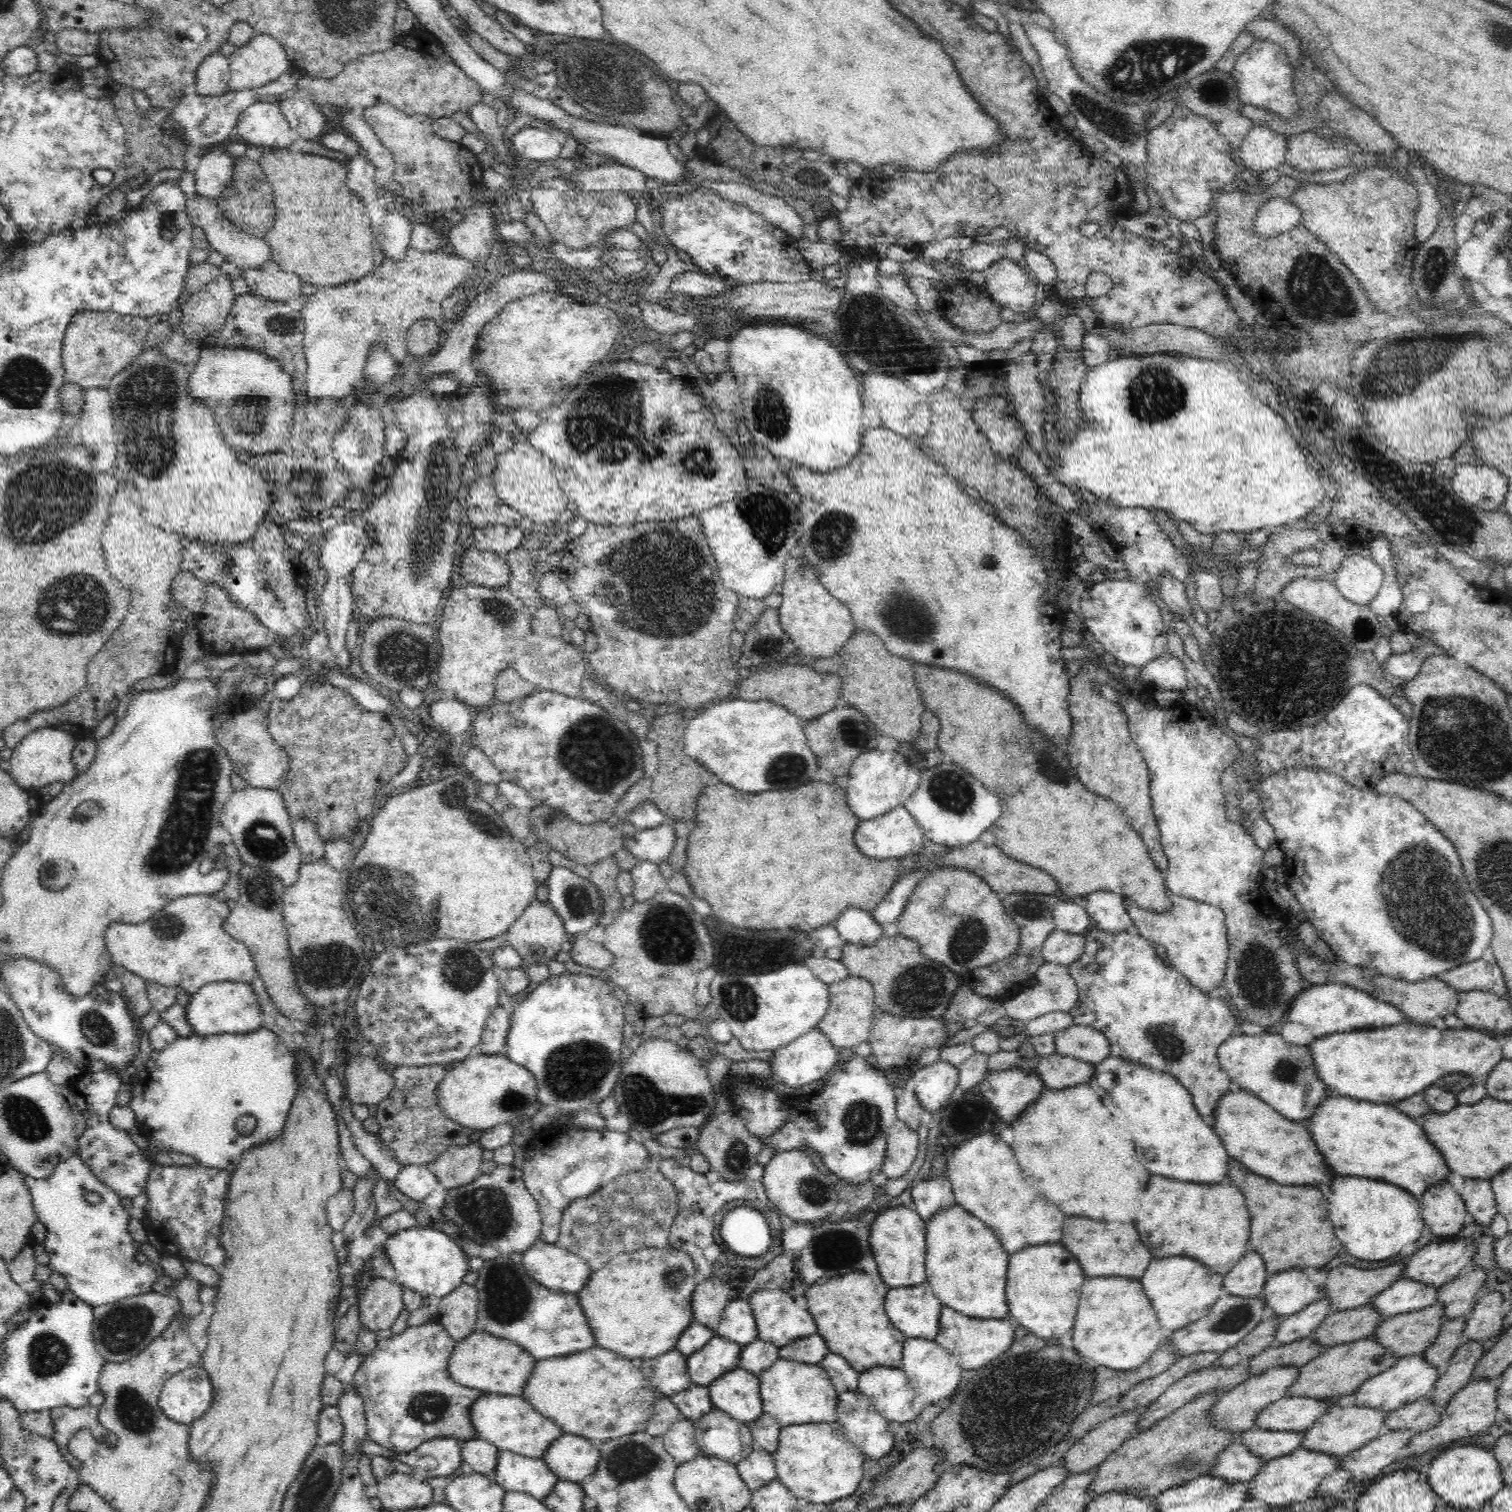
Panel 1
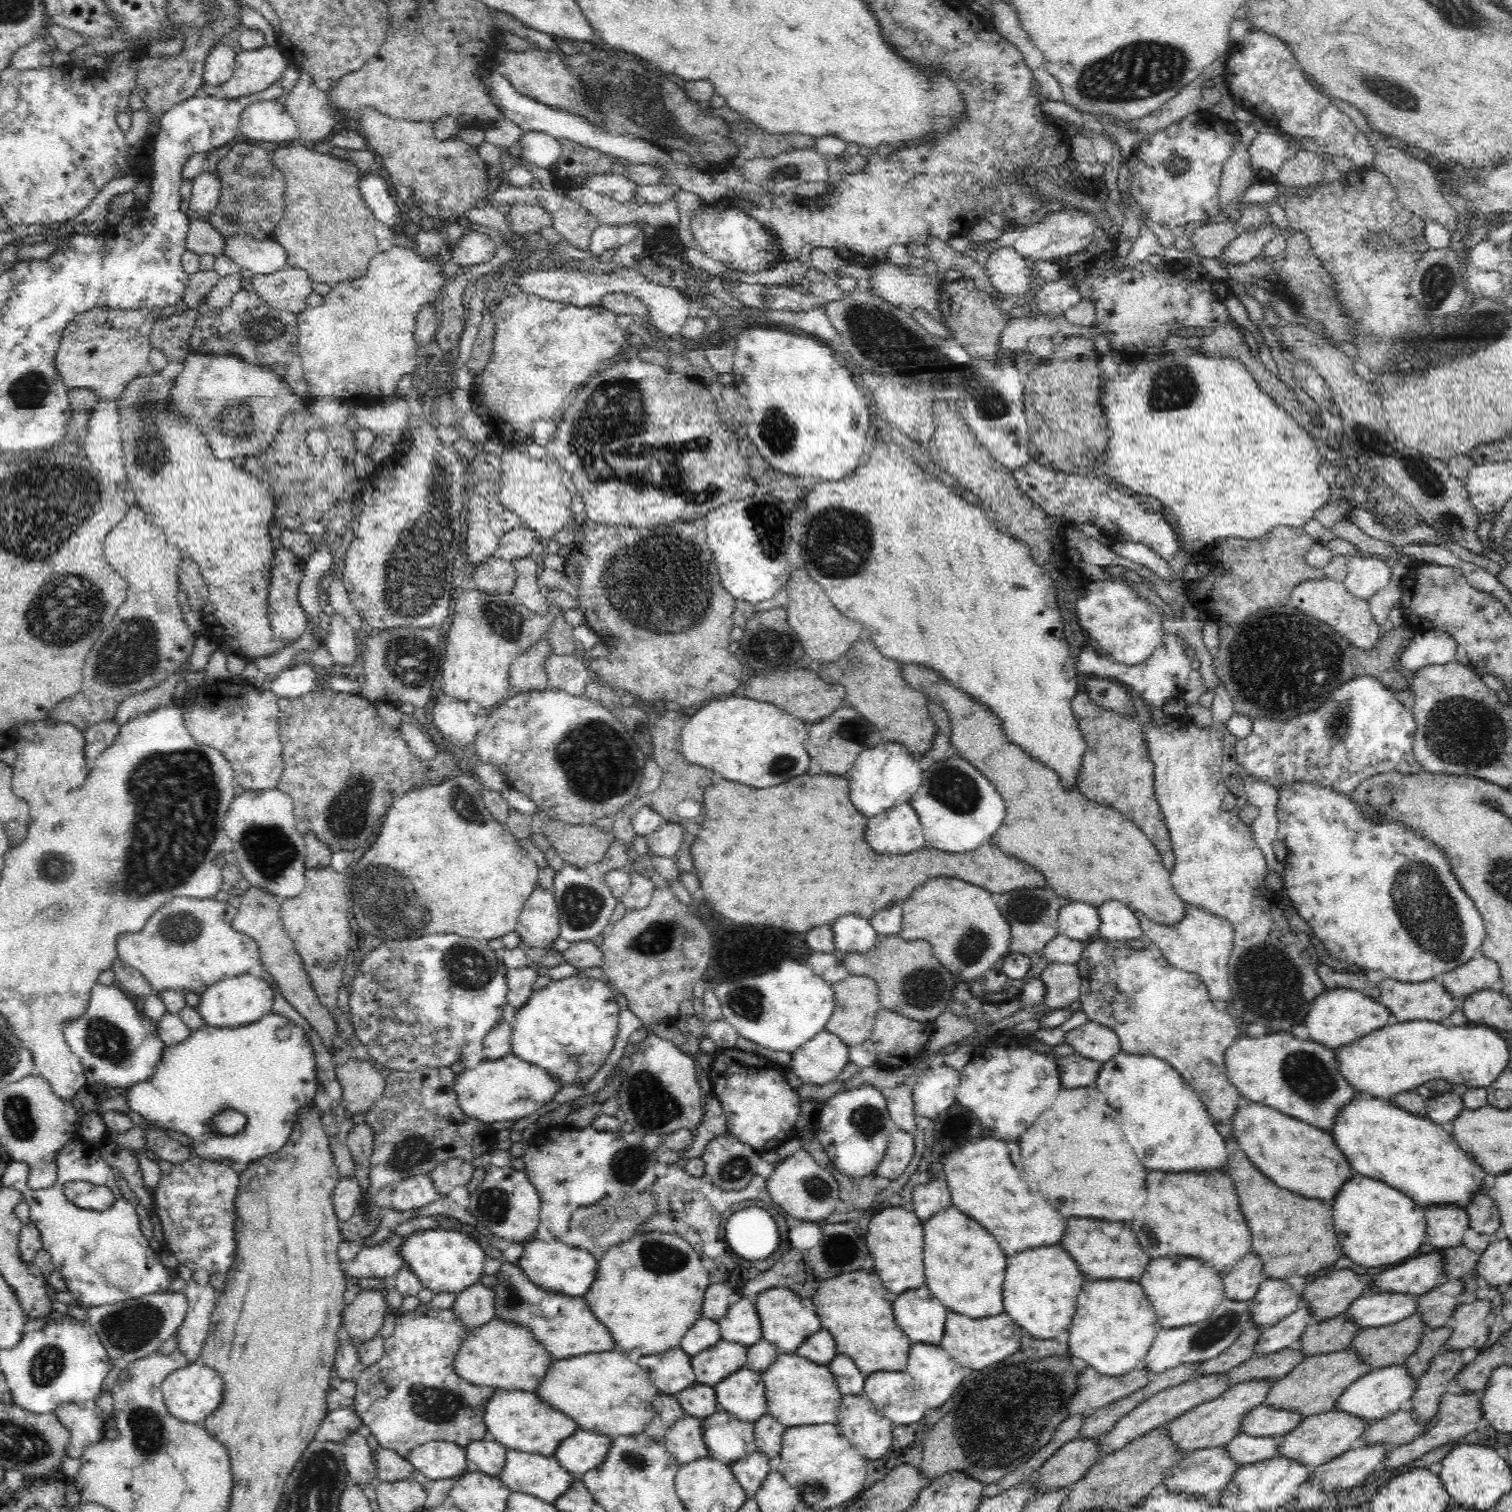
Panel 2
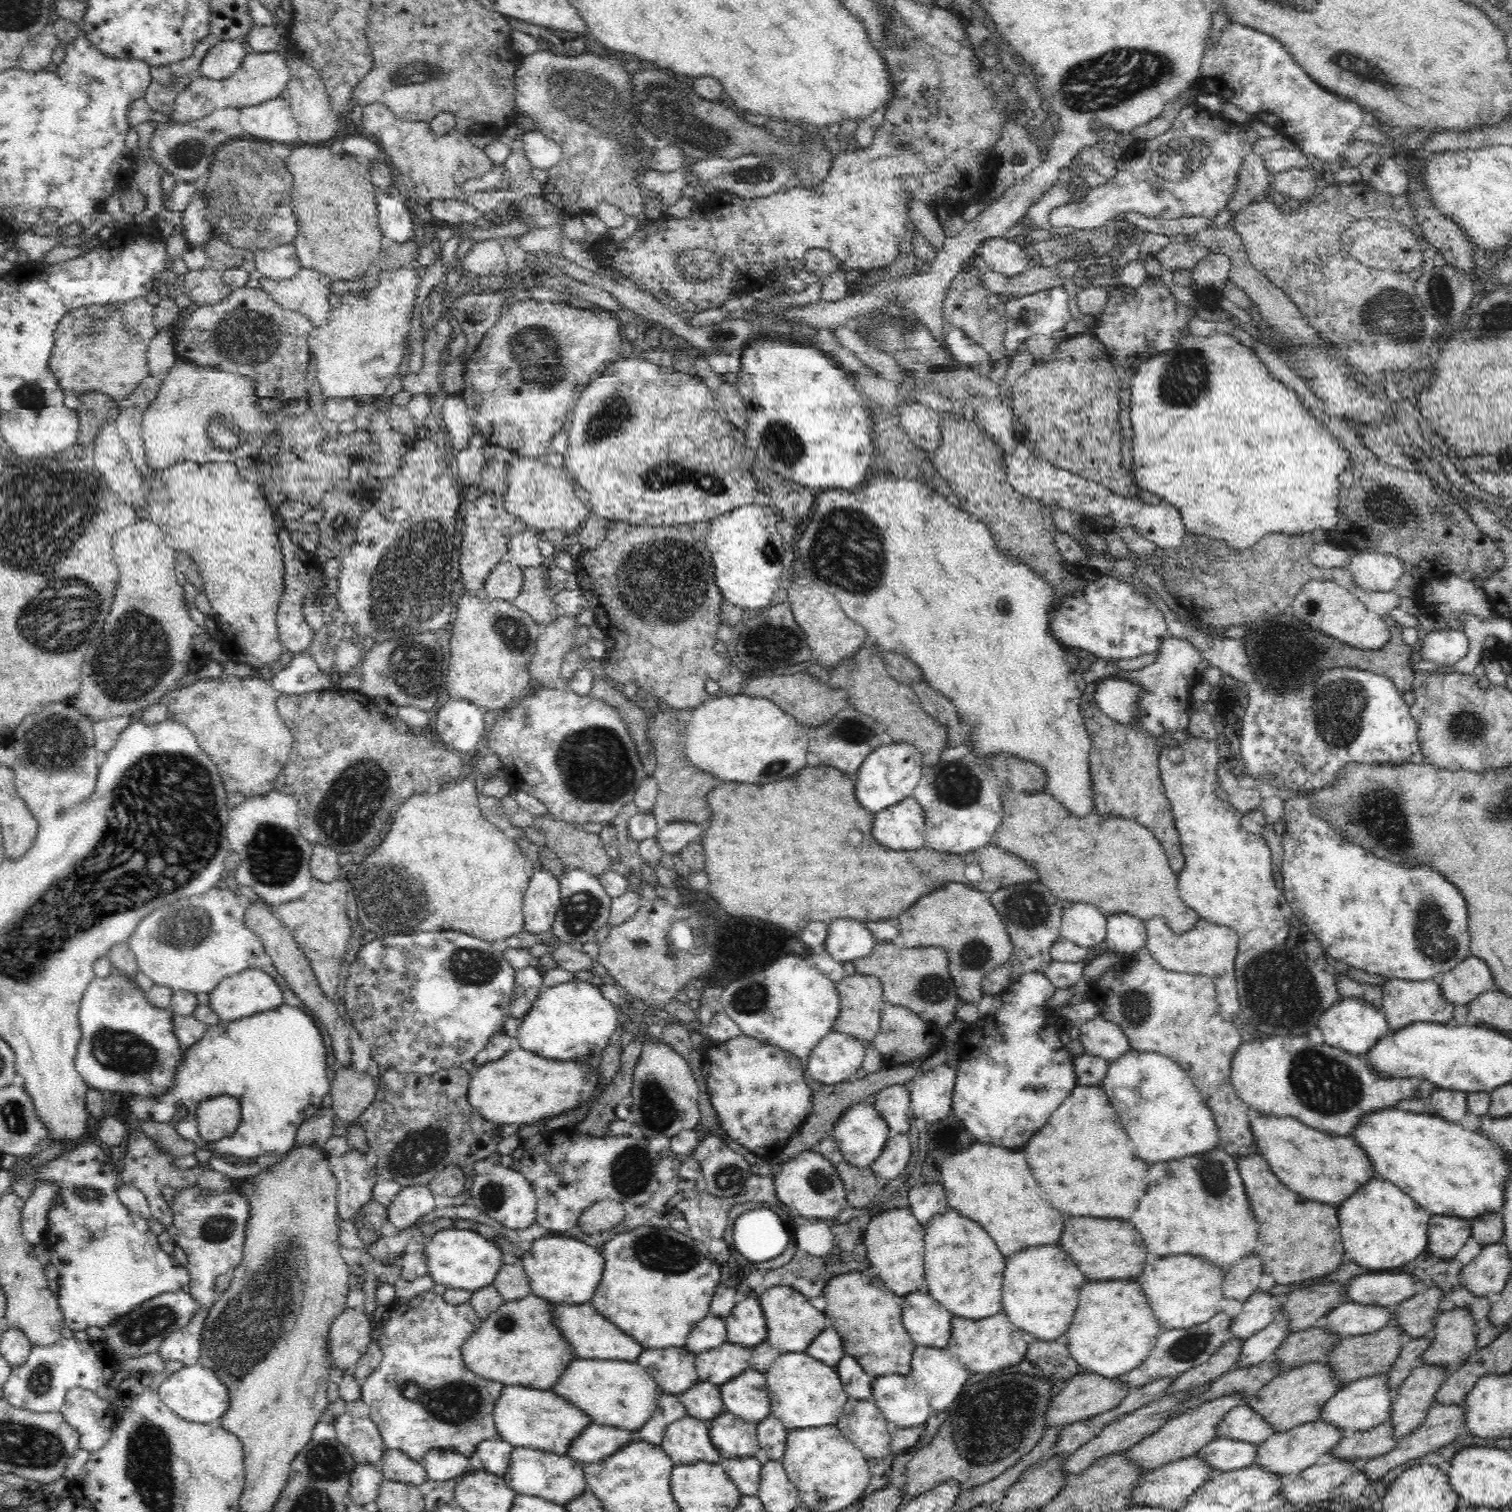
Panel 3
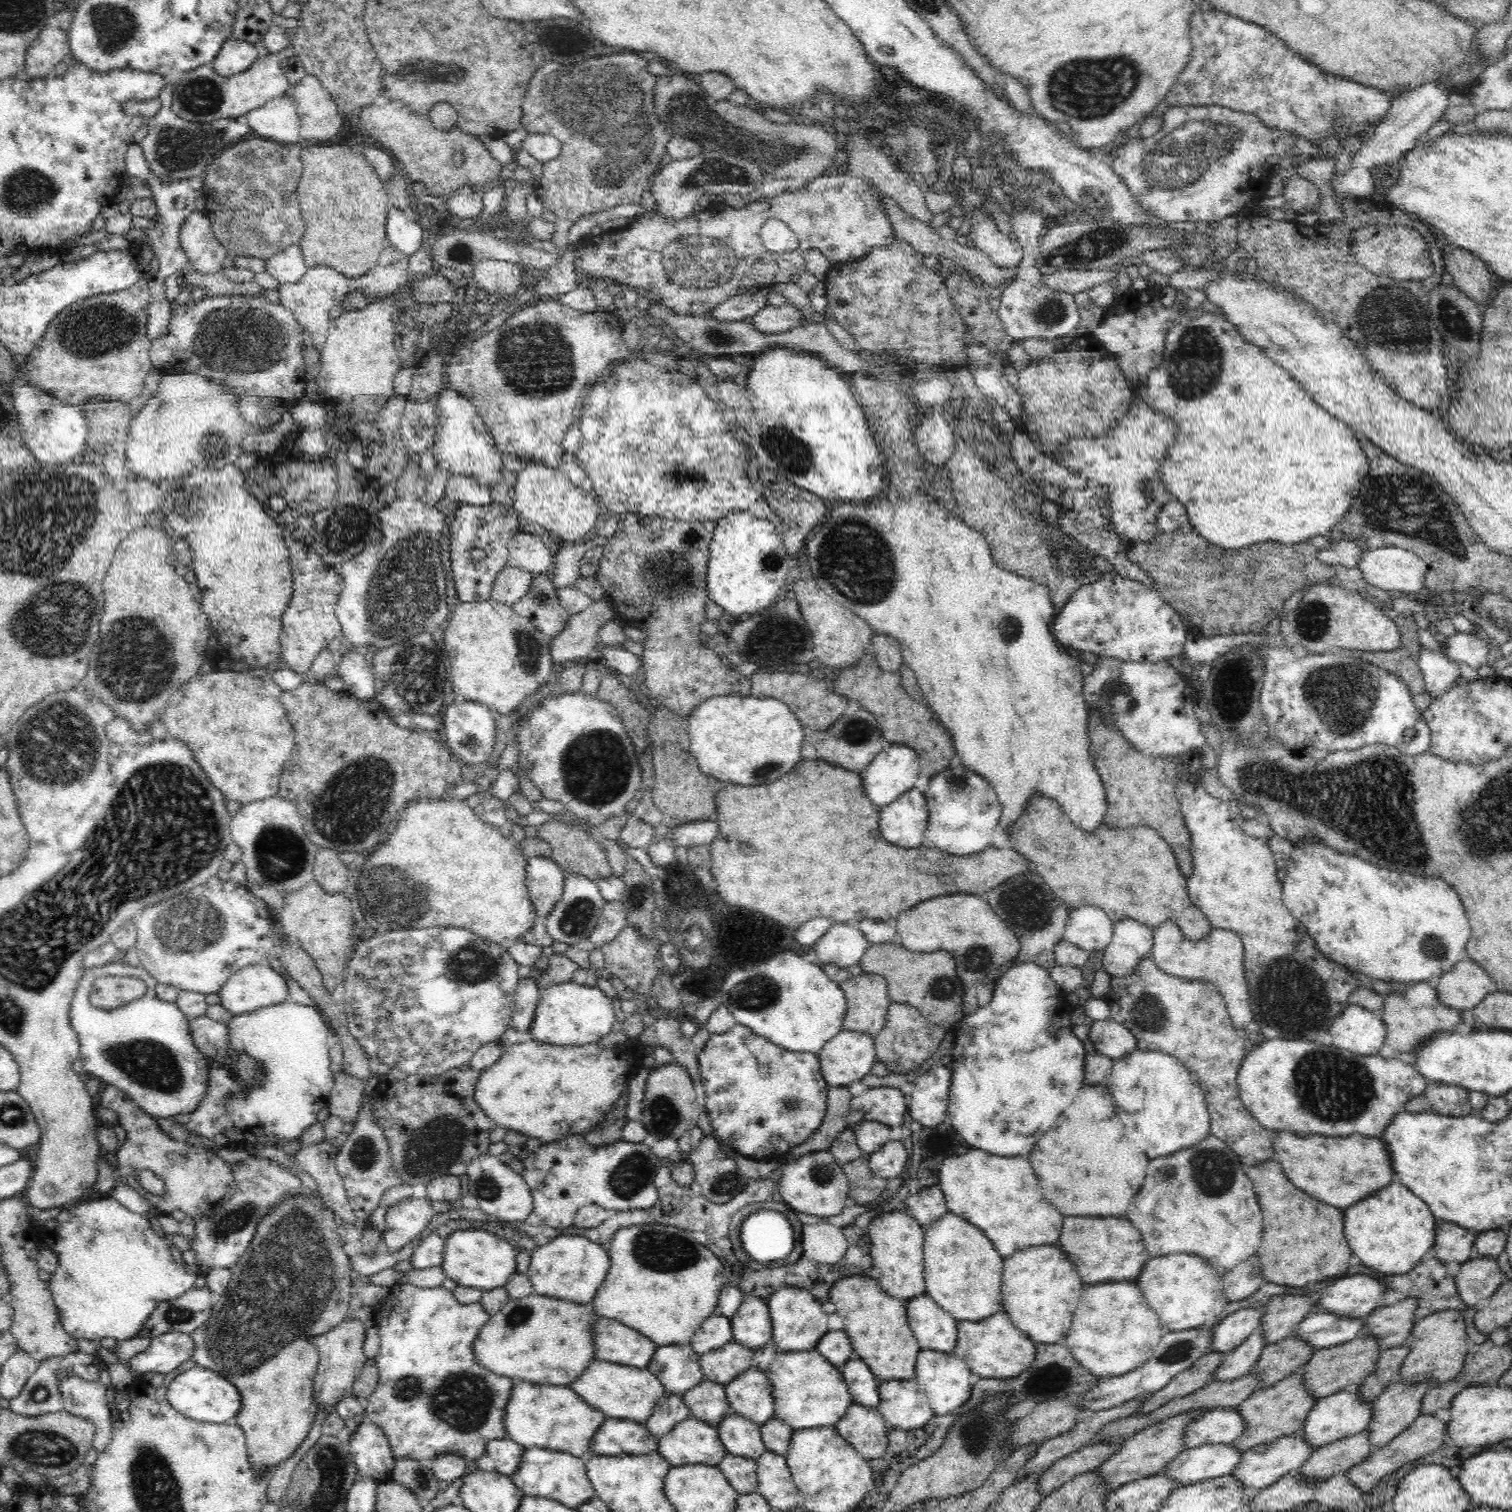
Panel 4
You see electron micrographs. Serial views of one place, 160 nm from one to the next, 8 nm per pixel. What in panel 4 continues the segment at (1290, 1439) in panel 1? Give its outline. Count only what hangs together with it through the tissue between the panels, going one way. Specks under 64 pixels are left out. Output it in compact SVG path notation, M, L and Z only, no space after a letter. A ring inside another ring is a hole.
M1208 1443L1180 1452L1163 1472L1186 1487L1198 1481L1232 1475L1243 1453L1234 1445Z

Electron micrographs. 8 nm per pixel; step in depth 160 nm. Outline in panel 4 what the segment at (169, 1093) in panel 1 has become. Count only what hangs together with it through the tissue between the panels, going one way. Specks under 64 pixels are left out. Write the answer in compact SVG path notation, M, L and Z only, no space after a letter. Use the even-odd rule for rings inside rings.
M288 1000L267 1006L252 1013L234 1015L227 1023L229 1028L229 1048L235 1052L247 1052L264 1068L264 1080L248 1088L234 1079L232 1067L228 1063L218 1063L208 1059L207 1091L204 1100L189 1113L173 1116L173 1121L183 1124L190 1132L198 1133L208 1140L215 1140L222 1148L246 1150L253 1148L266 1138L296 1140L318 1120L318 1112L328 1107L328 1099L334 1086L335 1073L330 1071L330 1046L328 1036L333 1038L322 1014L313 1005L302 1005Z

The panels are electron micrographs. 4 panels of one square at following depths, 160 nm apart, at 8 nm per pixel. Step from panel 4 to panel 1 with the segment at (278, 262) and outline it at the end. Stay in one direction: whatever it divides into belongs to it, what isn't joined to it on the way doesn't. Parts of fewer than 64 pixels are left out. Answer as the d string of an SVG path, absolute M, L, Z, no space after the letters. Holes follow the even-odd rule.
M200 194L187 198L186 212L194 227L200 227L206 233L211 249L217 250L224 260L234 263L242 270L259 269L264 262L271 258L271 248L264 238L252 236L240 230L234 223L224 217L218 208L217 200L208 200Z

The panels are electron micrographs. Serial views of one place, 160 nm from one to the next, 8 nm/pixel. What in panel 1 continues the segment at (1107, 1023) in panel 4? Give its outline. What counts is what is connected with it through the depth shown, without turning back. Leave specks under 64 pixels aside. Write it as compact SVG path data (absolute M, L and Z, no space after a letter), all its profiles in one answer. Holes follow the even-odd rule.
M1074 1024L1055 1033L1055 1052L1093 1065L1111 1056L1107 1036L1092 1027Z

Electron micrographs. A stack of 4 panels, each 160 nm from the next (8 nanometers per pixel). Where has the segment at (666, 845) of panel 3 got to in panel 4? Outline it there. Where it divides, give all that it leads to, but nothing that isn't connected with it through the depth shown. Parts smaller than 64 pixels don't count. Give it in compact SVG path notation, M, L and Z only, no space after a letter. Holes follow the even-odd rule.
M696 820L671 828L666 837L673 837L678 846L688 846L693 844L711 844L718 836L718 823L714 820Z

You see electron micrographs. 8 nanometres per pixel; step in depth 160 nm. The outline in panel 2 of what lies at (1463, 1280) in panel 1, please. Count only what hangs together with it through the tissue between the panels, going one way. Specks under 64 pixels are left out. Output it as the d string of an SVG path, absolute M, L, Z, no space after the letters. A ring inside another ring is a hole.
M1448 1276L1446 1283L1418 1297L1416 1312L1422 1316L1427 1330L1448 1325L1449 1319L1459 1305L1458 1296L1464 1292L1464 1281Z

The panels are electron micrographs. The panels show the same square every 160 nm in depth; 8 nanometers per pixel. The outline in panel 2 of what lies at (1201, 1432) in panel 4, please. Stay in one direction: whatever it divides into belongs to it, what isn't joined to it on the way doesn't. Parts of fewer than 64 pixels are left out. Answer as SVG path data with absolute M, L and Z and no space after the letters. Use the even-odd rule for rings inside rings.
M1262 1403L1244 1416L1241 1433L1280 1438L1296 1429L1303 1420L1298 1411L1274 1408Z

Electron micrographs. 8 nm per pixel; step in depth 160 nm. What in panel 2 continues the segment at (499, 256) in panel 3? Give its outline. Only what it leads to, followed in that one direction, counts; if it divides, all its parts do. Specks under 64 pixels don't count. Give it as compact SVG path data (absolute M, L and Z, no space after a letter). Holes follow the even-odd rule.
M469 229L452 250L452 262L462 267L482 264L494 258L497 248L494 240L488 235Z

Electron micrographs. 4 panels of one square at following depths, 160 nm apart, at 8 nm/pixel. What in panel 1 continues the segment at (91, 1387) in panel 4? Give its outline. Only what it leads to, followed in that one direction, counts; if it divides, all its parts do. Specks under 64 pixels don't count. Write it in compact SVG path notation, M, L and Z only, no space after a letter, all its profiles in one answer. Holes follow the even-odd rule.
M91 1404L78 1408L59 1406L51 1408L52 1425L54 1425L53 1441L60 1447L63 1457L71 1464L73 1470L80 1470L82 1463L68 1450L68 1442L82 1428L91 1431L97 1442L103 1442L107 1429L98 1421L99 1406Z

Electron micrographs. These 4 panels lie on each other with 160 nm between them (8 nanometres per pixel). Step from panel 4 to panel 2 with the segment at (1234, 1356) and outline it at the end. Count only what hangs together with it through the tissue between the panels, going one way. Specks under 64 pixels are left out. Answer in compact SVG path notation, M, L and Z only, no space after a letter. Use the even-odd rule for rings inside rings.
M1300 1305L1292 1314L1285 1316L1279 1323L1263 1329L1255 1344L1255 1355L1268 1355L1297 1345L1300 1336L1312 1322L1310 1307Z

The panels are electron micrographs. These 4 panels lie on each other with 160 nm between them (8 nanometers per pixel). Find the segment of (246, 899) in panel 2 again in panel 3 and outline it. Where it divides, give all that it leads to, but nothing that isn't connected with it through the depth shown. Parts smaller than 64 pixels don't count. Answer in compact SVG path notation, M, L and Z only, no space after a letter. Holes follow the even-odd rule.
M252 901L250 908L246 912L245 924L250 930L253 930L258 936L258 939L264 944L265 953L267 953L273 962L276 970L285 978L290 990L304 1003L308 1009L308 1013L312 1017L318 1018L318 1023L322 1024L328 1030L332 1043L332 1052L338 1066L352 1066L353 1060L349 1045L350 1027L344 1024L344 1017L338 1014L337 1003L327 998L324 991L319 987L317 978L312 970L309 960L306 958L291 932L288 932L282 921L275 918L274 908L268 904L263 904L262 901Z

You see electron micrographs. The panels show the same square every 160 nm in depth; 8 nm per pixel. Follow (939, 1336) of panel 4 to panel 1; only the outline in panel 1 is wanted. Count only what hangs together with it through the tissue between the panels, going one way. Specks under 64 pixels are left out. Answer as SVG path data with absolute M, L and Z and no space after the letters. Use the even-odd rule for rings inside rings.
M928 1282L920 1286L889 1288L886 1293L884 1308L891 1323L907 1337L935 1340L939 1331L942 1302L932 1293Z

